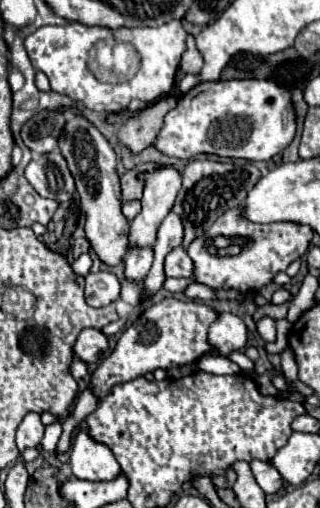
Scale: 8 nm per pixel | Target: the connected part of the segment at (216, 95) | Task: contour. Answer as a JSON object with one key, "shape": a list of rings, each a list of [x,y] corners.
{"shape":[[[229,79],[199,83],[185,93],[165,117],[155,145],[165,155],[191,159],[197,153],[269,161],[281,153],[297,131],[291,91],[273,79]]]}

